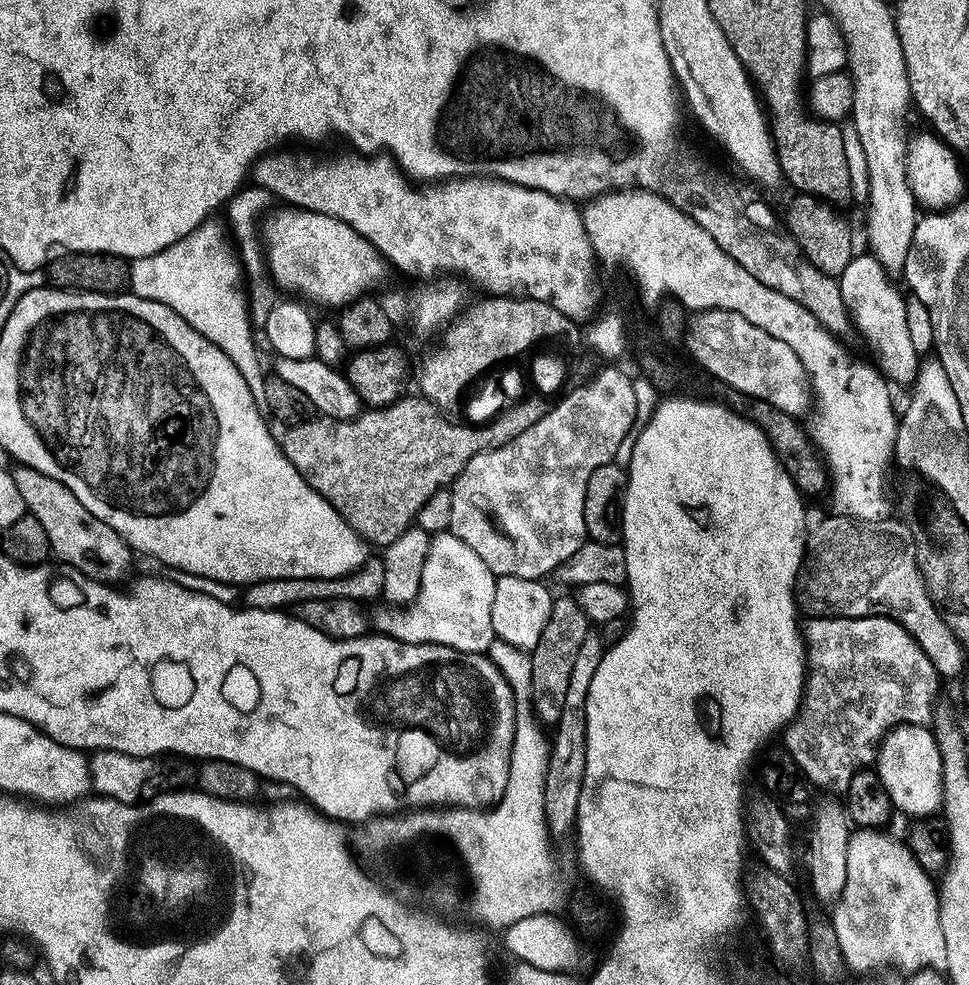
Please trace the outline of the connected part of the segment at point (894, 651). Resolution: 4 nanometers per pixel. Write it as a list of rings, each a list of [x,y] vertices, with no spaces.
[[[813,616],[805,619],[802,624],[802,635],[806,649],[806,675],[804,678],[804,694],[800,697],[800,708],[796,711],[796,716],[791,724],[782,733],[782,744],[788,748],[793,755],[794,762],[800,768],[800,775],[809,785],[817,784],[822,790],[847,789],[850,778],[855,772],[862,768],[872,768],[876,763],[876,755],[880,752],[880,744],[884,740],[884,735],[895,728],[898,724],[923,724],[931,725],[934,720],[932,707],[936,704],[936,687],[942,683],[938,675],[934,662],[926,658],[922,646],[908,631],[896,620],[888,616]]]

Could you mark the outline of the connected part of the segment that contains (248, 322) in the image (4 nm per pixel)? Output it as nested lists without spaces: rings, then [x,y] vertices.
[[[215,223],[198,226],[186,234],[186,238],[174,242],[174,246],[158,250],[158,254],[131,261],[128,288],[133,296],[170,306],[191,328],[214,342],[214,346],[238,366],[238,374],[246,378],[254,402],[264,410],[267,409],[266,369],[252,337],[254,325],[250,296],[246,291],[246,273],[225,225]]]

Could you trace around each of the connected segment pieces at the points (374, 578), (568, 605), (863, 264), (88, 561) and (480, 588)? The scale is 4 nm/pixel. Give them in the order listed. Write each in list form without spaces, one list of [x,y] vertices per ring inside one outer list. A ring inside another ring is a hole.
[[[380,554],[369,555],[364,565],[355,568],[350,574],[339,576],[333,580],[326,578],[270,578],[262,582],[254,582],[243,589],[243,607],[257,608],[267,612],[288,610],[302,602],[310,602],[314,598],[346,598],[357,602],[369,602],[384,591],[386,582],[386,566]]]
[[[571,595],[553,599],[550,618],[546,618],[546,630],[542,630],[542,638],[538,638],[538,646],[531,650],[532,658],[532,695],[530,705],[537,712],[545,725],[555,726],[564,709],[566,690],[570,690],[570,673],[574,670],[578,650],[582,646],[582,638],[590,630],[590,622],[586,614],[582,614],[582,606]]]
[[[871,254],[853,255],[846,270],[838,278],[842,290],[842,302],[852,319],[852,327],[868,343],[872,351],[871,359],[885,380],[893,385],[911,386],[916,381],[920,369],[921,353],[910,342],[909,327],[906,326],[905,293],[895,288],[893,277]]]
[[[16,466],[11,469],[14,484],[22,493],[22,500],[27,515],[38,518],[46,535],[50,537],[52,556],[61,564],[69,564],[86,574],[92,580],[102,580],[105,584],[115,585],[132,568],[133,549],[117,534],[113,528],[106,526],[102,518],[90,514],[62,482],[38,474],[38,470]]]
[[[443,530],[430,539],[426,566],[422,566],[422,582],[412,603],[397,610],[392,606],[371,609],[370,624],[379,635],[393,636],[407,644],[450,646],[459,652],[487,653],[496,639],[490,609],[494,607],[496,576],[450,530]]]

